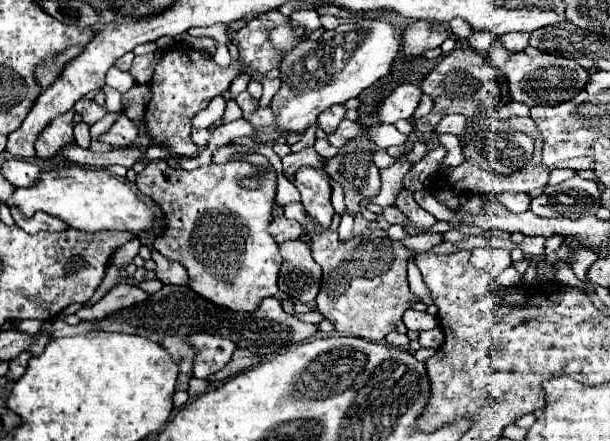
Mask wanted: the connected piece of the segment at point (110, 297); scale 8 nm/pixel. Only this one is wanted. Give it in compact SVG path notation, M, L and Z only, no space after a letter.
M119 284L115 286L105 298L101 298L97 304L93 306L85 306L77 312L77 316L81 320L103 320L115 312L119 312L121 308L127 308L127 306L133 306L133 304L139 304L147 298L147 294L137 288L137 286L129 286L129 284Z

